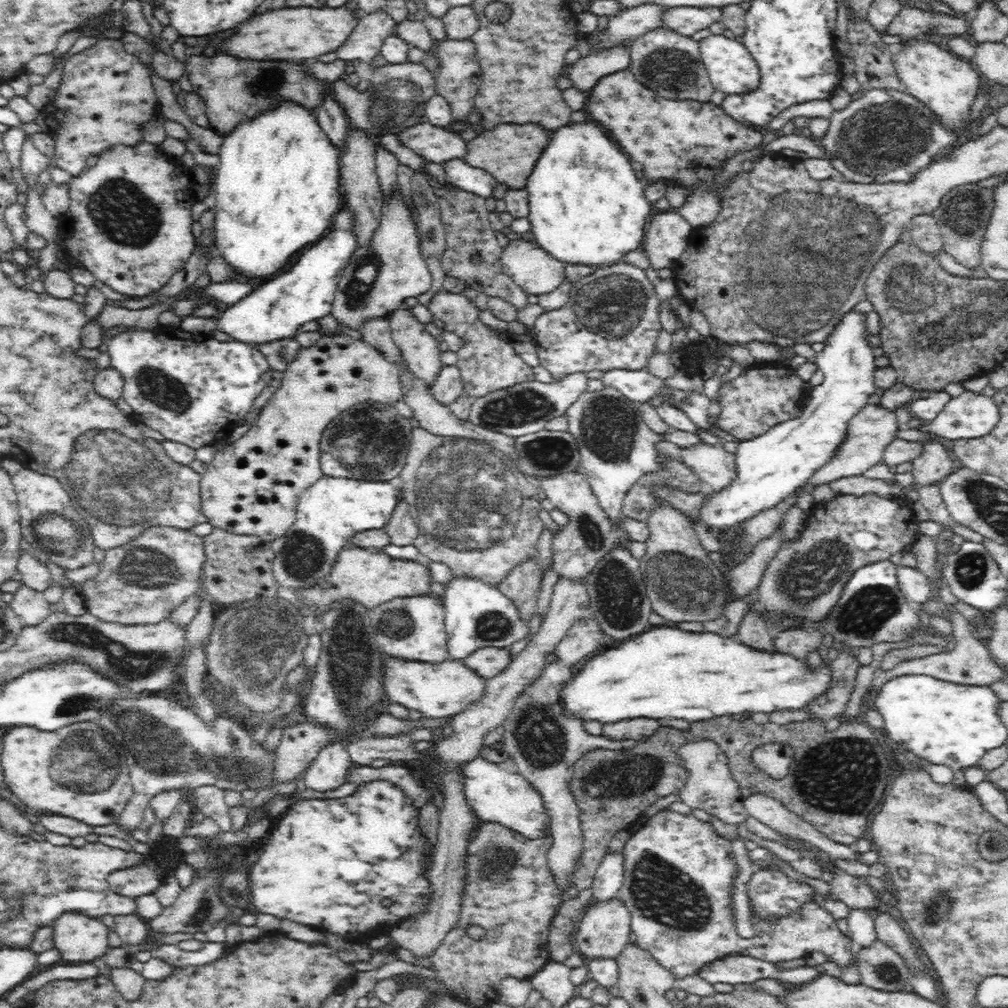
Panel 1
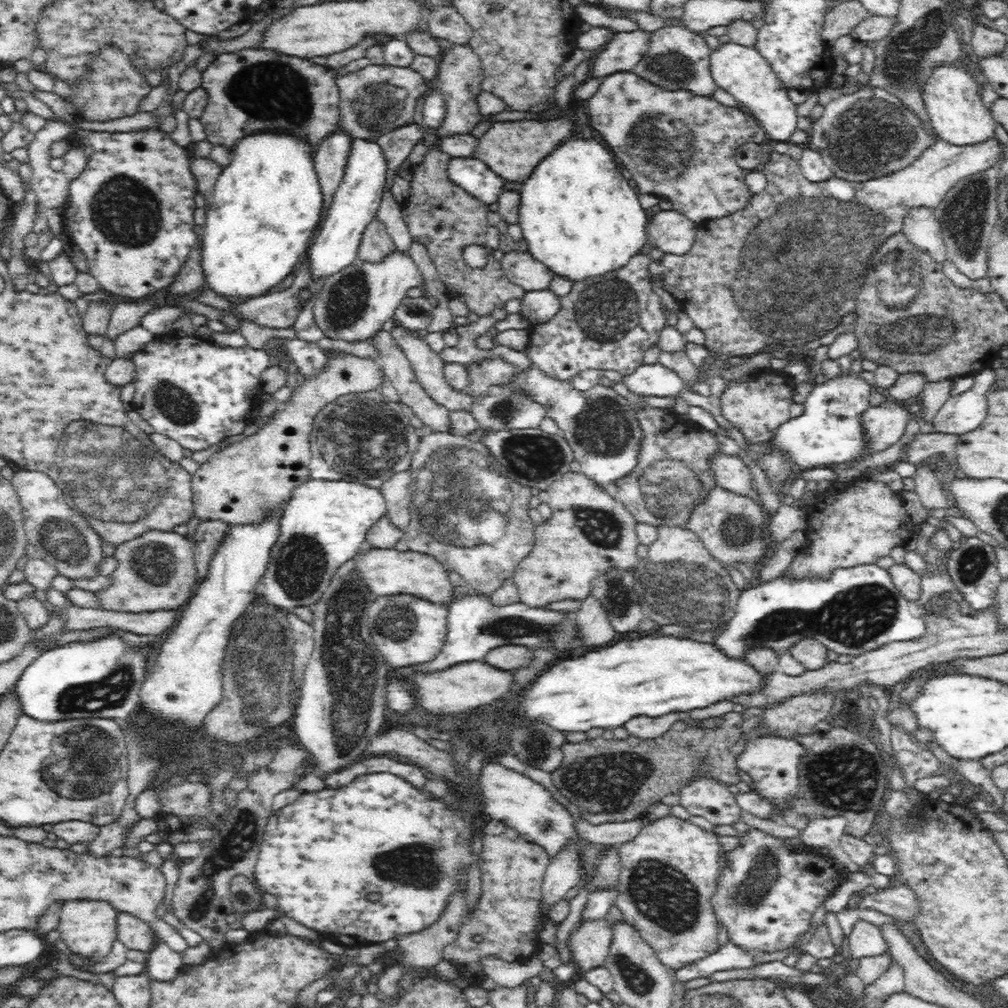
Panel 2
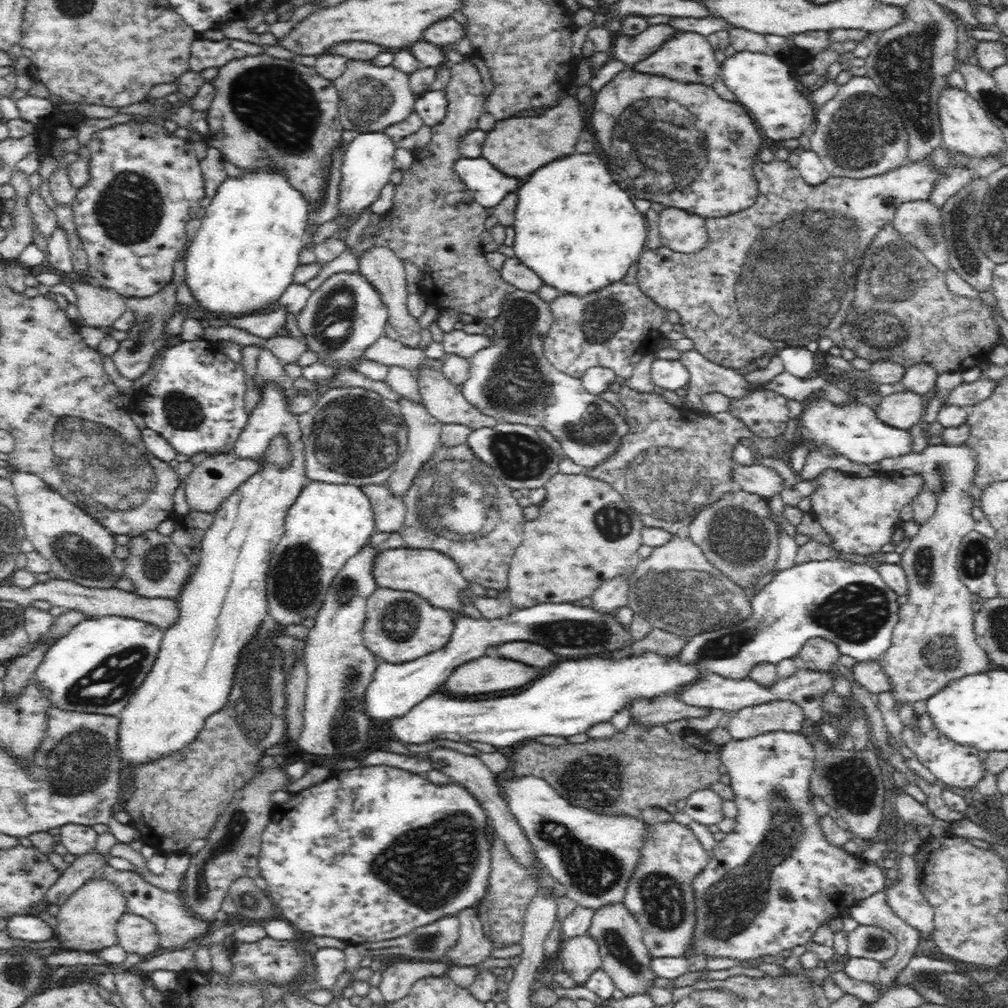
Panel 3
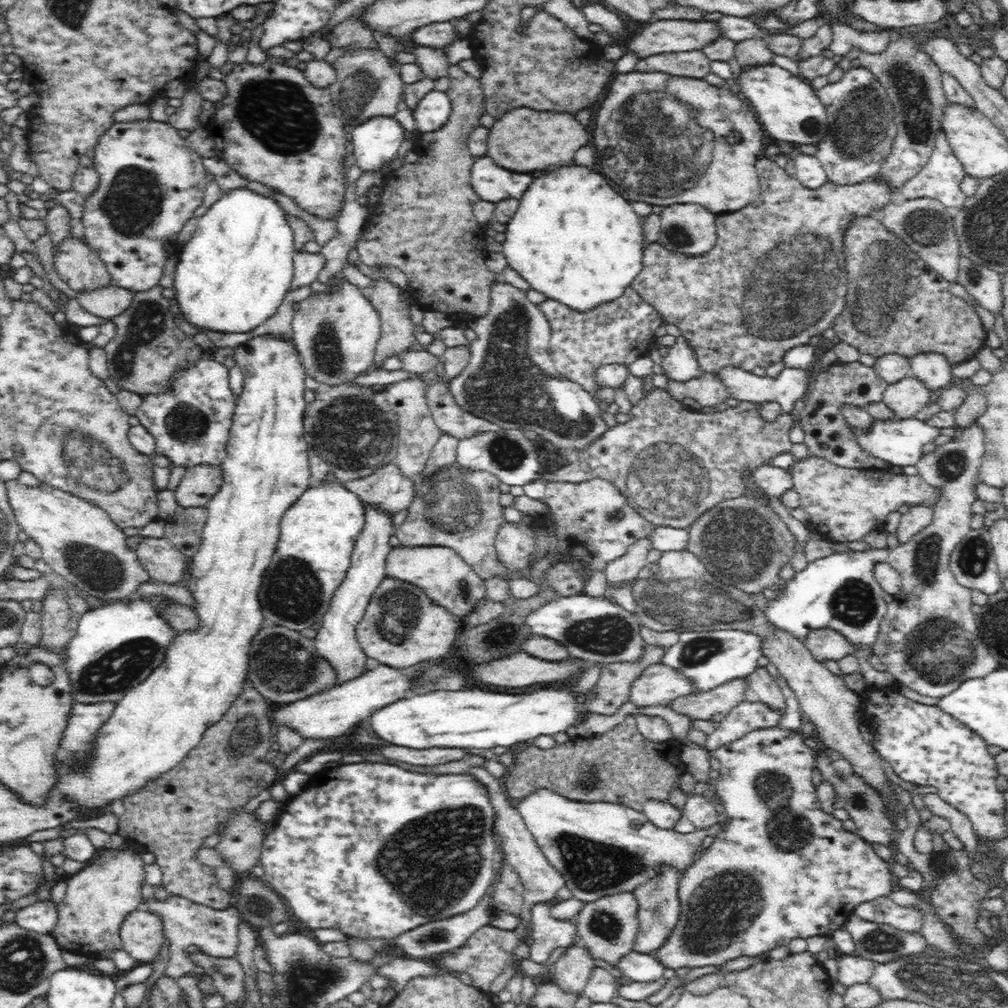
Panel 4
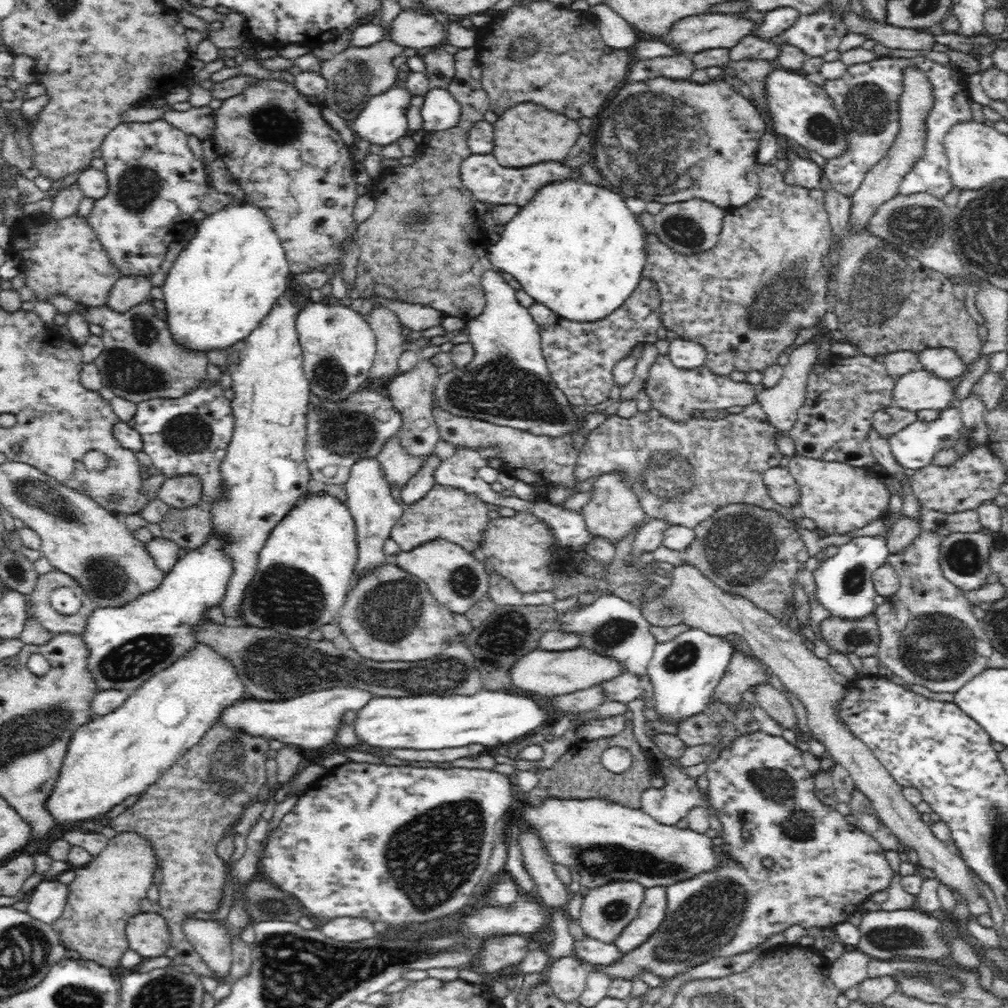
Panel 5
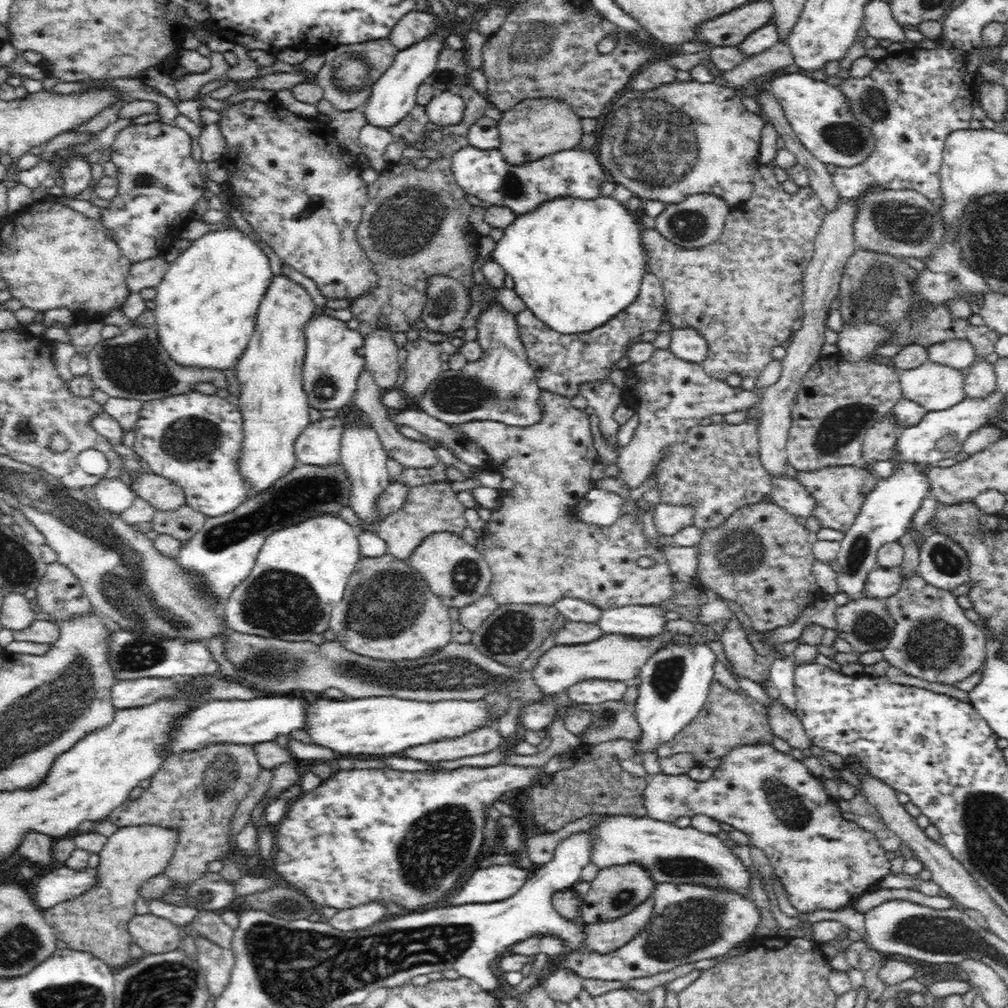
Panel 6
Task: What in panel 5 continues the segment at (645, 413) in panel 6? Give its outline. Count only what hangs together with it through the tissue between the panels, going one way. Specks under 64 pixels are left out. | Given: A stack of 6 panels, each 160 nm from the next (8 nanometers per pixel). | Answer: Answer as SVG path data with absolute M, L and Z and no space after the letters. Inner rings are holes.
M658 355L649 368L644 391L652 400L652 408L661 410L666 417L682 422L696 411L727 410L746 407L757 398L758 392L746 382L734 382L729 375L714 374L706 365L694 370L682 370L672 364L668 355ZM617 472L604 474L594 480L594 486L589 494L587 503L579 510L587 533L592 538L602 538L610 544L618 544L622 542L626 536L630 536L632 532L636 532L638 528L644 527L651 518L643 511L636 495L631 488L621 478Z

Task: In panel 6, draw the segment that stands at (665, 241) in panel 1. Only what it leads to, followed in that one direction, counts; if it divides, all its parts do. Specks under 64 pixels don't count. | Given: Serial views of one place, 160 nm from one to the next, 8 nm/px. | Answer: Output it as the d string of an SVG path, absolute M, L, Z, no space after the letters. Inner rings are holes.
M694 194L679 203L666 204L664 211L655 217L655 228L666 240L684 250L702 248L716 242L722 234L730 209L725 200L713 194Z

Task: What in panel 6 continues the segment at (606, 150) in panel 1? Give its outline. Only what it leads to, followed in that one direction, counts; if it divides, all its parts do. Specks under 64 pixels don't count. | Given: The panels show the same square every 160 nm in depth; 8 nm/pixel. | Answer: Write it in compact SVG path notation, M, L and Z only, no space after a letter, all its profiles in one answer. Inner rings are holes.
M600 192L598 196L584 199L584 197L554 197L552 200L544 201L542 204L535 206L531 211L517 215L512 224L503 228L503 236L496 242L495 247L490 251L488 256L484 258L486 262L494 262L498 264L505 275L514 279L515 288L513 289L521 300L525 303L526 308L534 311L536 315L548 326L562 332L563 334L578 334L578 332L590 332L594 328L599 328L616 316L620 311L624 311L630 304L633 304L638 297L642 279L648 273L647 271L647 255L642 244L643 228L638 221L638 215L631 212L612 196L604 196Z

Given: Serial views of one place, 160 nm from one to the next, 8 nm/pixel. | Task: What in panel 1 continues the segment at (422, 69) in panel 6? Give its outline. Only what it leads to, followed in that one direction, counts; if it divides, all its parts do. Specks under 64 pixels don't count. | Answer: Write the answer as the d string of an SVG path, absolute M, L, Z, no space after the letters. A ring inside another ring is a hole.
M343 207L322 239L299 253L283 271L262 281L262 286L242 300L221 307L220 317L215 321L216 329L237 342L252 347L264 346L278 340L296 339L308 322L332 314L342 272L351 252L358 248L355 236L351 234L352 221L351 214Z

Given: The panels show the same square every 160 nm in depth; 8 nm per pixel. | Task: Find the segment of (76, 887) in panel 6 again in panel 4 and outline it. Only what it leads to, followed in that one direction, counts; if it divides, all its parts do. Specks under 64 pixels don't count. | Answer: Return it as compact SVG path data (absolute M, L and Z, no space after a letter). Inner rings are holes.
M50 899L18 909L14 923L26 932L33 932L38 936L51 936L58 920L55 906L56 903Z

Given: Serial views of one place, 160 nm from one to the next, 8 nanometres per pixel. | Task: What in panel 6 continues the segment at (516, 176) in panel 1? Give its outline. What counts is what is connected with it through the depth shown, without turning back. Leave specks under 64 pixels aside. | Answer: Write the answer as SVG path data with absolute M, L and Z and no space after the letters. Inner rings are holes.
M524 100L516 104L512 110L502 114L502 120L498 122L500 130L499 151L508 164L524 164L524 162L534 162L544 156L562 152L562 150L574 150L580 142L582 136L582 126L580 118L566 108L566 104L558 100Z

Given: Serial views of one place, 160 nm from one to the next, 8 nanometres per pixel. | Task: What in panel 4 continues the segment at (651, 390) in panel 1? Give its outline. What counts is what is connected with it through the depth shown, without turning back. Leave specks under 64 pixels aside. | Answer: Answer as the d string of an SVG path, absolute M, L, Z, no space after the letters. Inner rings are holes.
M682 335L676 338L667 356L662 358L660 368L662 368L663 375L674 382L688 382L702 373L693 350Z

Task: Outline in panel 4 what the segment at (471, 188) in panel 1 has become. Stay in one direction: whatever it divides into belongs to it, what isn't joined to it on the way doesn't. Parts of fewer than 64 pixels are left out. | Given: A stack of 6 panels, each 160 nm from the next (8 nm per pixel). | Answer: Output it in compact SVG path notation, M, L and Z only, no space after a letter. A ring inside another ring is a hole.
M486 155L471 162L470 184L481 200L497 203L507 198L519 198L528 188L532 176L506 172Z

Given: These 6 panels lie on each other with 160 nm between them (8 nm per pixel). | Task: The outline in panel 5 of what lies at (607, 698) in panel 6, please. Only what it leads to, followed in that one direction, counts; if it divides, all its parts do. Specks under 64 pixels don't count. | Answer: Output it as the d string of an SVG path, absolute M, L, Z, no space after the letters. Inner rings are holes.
M624 672L609 681L602 682L608 700L622 702L628 705L634 700L652 700L654 698L654 685L648 673L635 675Z

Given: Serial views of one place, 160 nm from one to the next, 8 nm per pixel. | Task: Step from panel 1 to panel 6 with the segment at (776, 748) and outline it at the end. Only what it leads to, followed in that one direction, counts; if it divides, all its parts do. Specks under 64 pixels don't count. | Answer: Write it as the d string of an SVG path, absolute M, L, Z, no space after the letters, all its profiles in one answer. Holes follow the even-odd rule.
M758 742L734 746L722 756L718 768L714 768L712 777L705 782L693 780L688 773L649 776L643 795L647 815L666 823L674 823L682 817L692 819L705 815L719 824L729 824L748 838L748 846L765 852L778 884L782 884L788 902L797 912L812 914L816 910L842 910L891 874L892 864L886 858L887 850L882 848L873 832L866 832L861 826L843 819L837 802L826 796L821 780L808 772L802 762L772 745ZM663 883L655 886L652 897L654 915L650 923L626 946L608 954L594 951L582 954L568 953L555 967L574 969L583 979L618 980L624 983L632 978L648 978L662 972L670 972L684 964L724 956L732 948L753 939L764 920L762 910L754 900L726 888Z

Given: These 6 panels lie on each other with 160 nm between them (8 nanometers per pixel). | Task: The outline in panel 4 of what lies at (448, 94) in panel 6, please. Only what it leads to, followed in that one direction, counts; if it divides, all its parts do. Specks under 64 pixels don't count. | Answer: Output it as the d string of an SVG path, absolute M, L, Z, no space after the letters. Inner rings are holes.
M431 90L418 102L414 111L417 130L432 132L446 124L451 113L451 100L444 91Z

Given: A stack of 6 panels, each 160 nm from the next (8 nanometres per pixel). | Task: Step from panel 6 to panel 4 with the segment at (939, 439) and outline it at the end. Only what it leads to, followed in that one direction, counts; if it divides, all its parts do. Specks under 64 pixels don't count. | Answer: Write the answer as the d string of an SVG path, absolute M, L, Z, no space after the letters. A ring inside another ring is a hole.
M924 417L910 420L900 419L878 419L873 418L871 423L865 428L860 429L856 425L851 427L851 440L871 458L878 458L892 465L910 466L915 465L923 455L922 447L924 444L934 442L934 438L939 436L940 428L937 428Z

